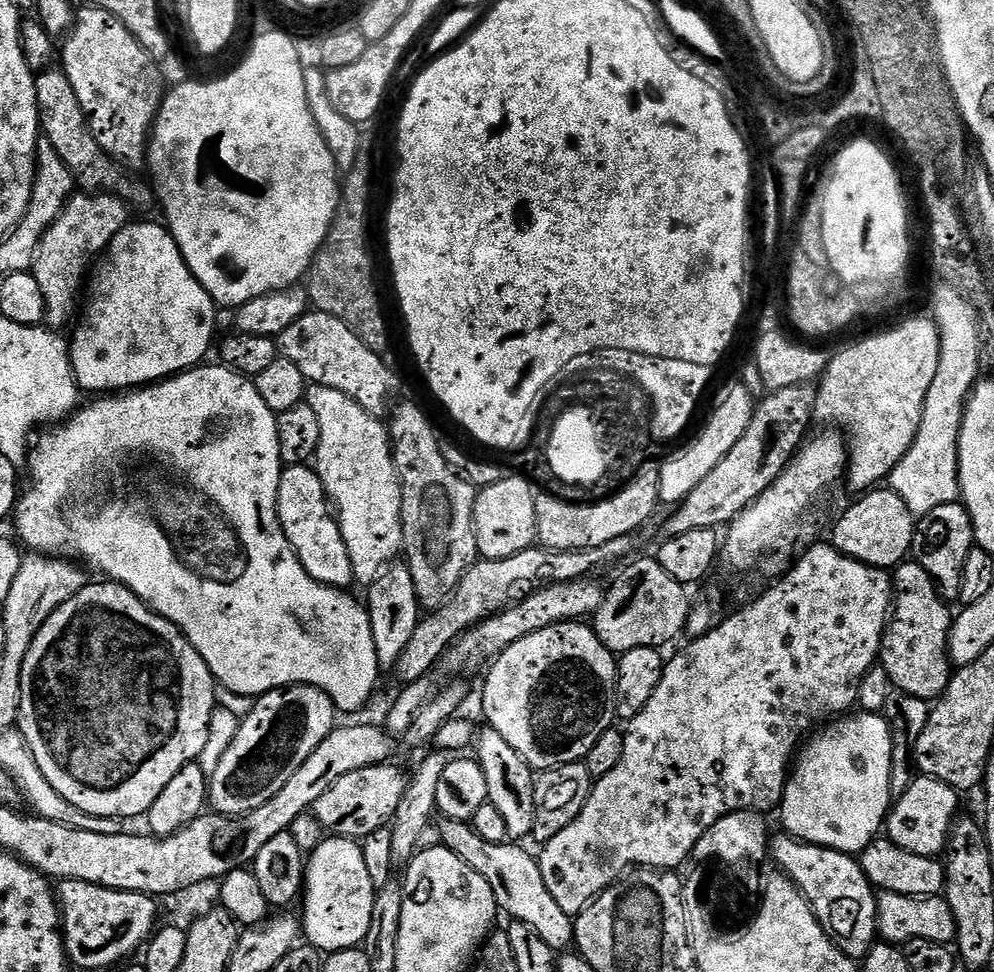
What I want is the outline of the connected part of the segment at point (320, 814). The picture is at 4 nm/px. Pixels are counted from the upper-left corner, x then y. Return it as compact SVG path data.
M395 763L375 764L362 770L354 770L318 798L314 814L324 827L325 833L339 834L349 838L367 838L374 832L381 831L396 815L402 802L409 781L395 768Z

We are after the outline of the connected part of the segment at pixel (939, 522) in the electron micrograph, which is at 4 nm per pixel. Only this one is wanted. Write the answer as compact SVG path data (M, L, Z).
M957 502L938 506L937 509L930 510L930 514L917 519L910 556L922 566L922 570L926 570L926 574L930 574L942 599L956 602L959 601L962 590L962 566L966 566L966 558L975 544L976 535L970 514L963 503Z

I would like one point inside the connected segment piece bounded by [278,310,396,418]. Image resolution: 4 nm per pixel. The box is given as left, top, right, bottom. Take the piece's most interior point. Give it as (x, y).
(328, 353)

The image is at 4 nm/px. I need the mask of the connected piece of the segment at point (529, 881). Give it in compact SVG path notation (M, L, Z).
M441 819L440 836L443 847L448 848L462 862L466 862L475 872L482 874L486 882L490 882L490 890L494 890L497 909L504 912L517 924L530 926L550 946L553 952L564 954L573 947L576 939L576 930L573 917L566 915L562 906L554 902L554 894L546 890L546 882L542 878L539 859L516 842L495 844L478 838L471 823L462 820Z

